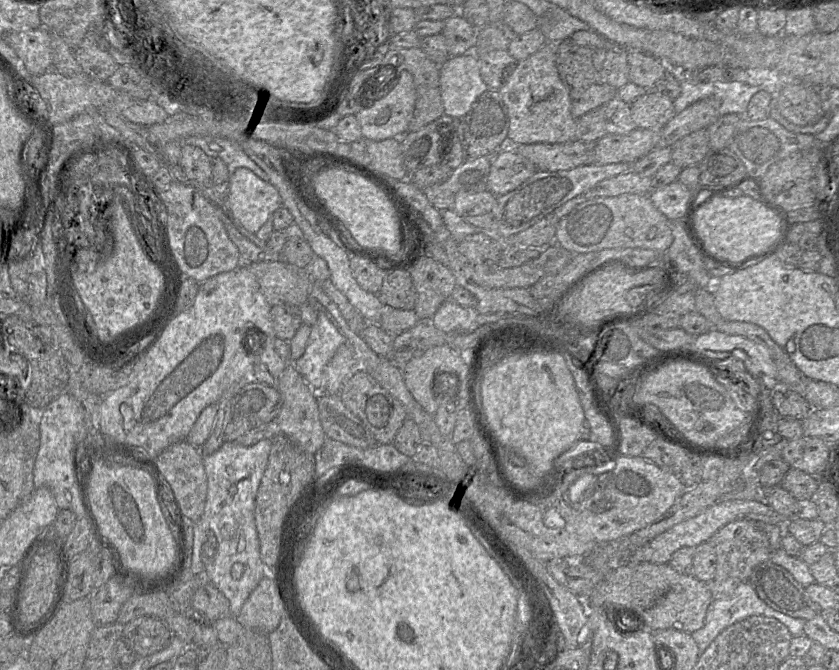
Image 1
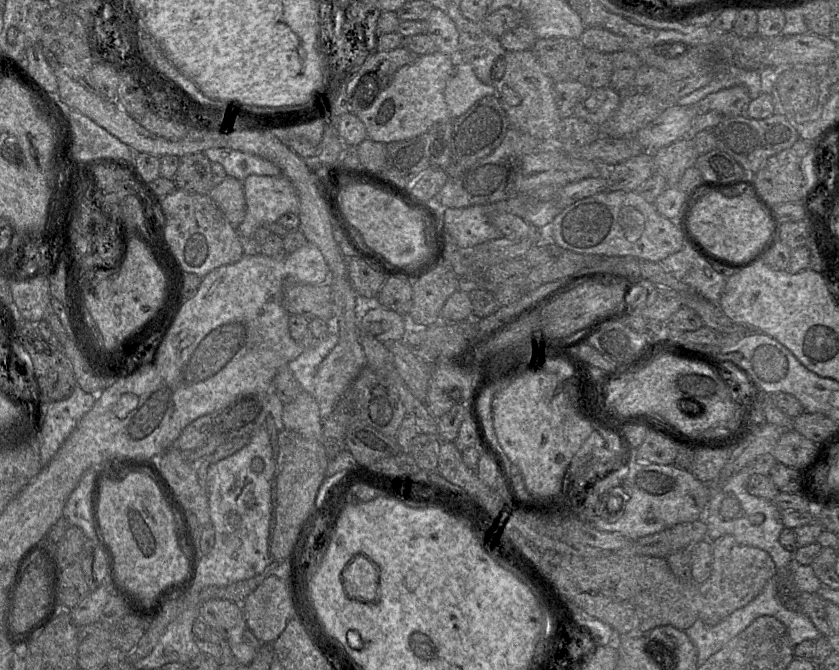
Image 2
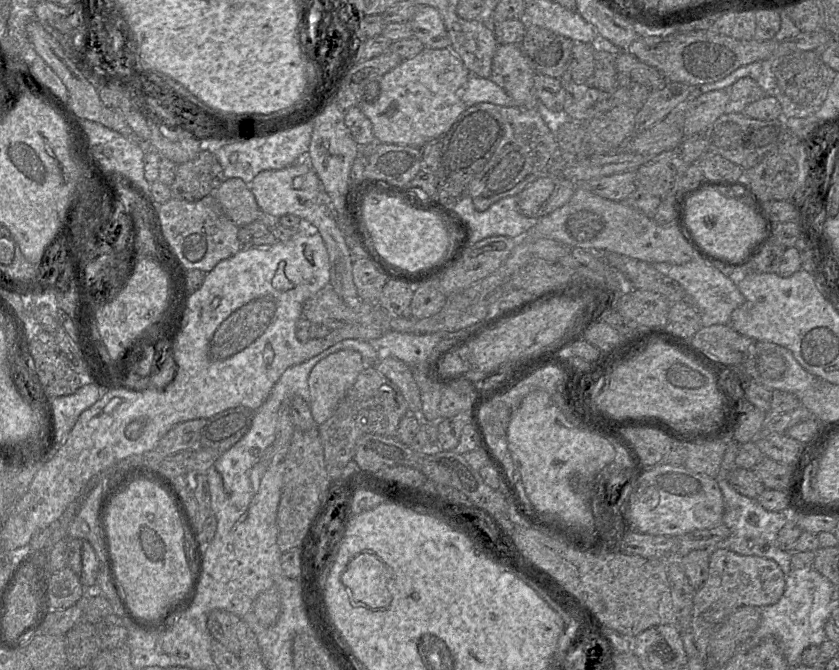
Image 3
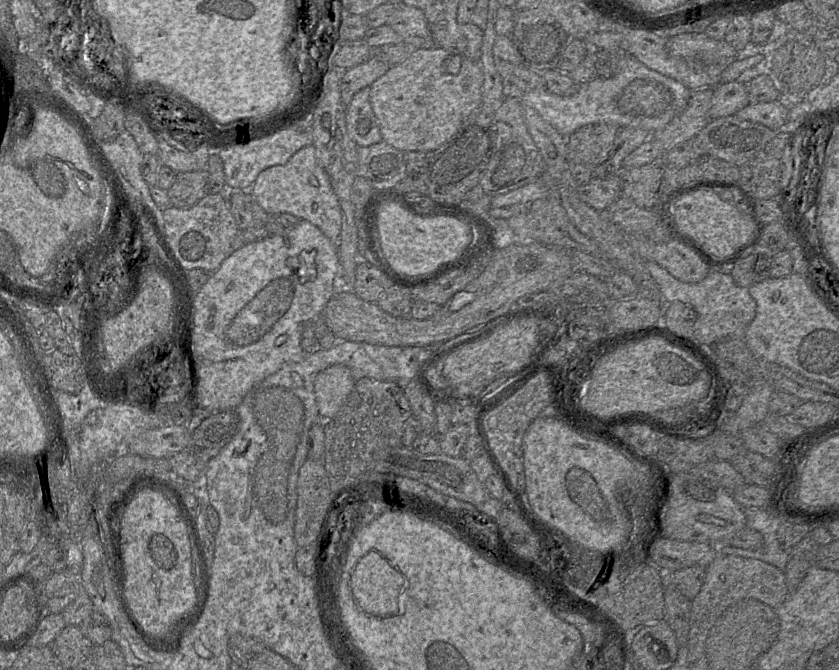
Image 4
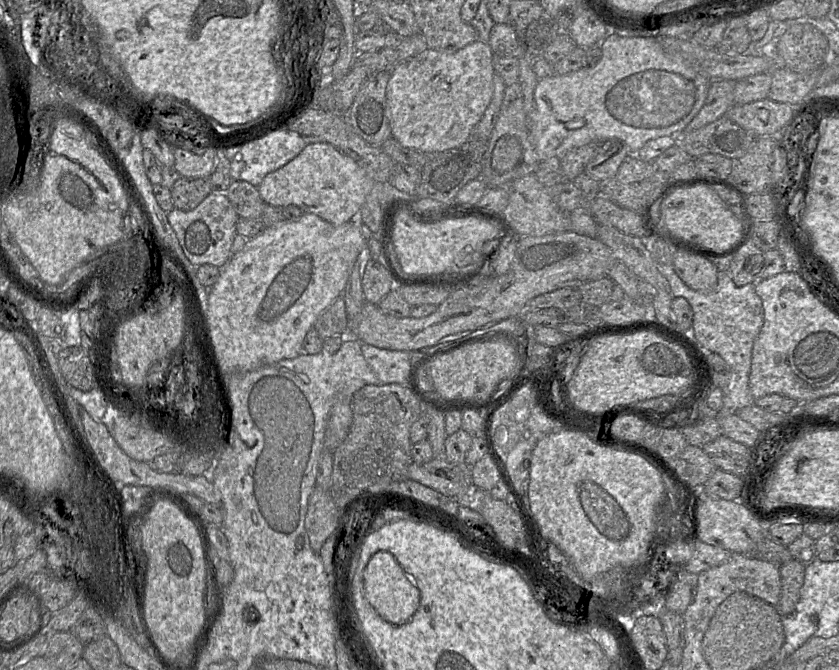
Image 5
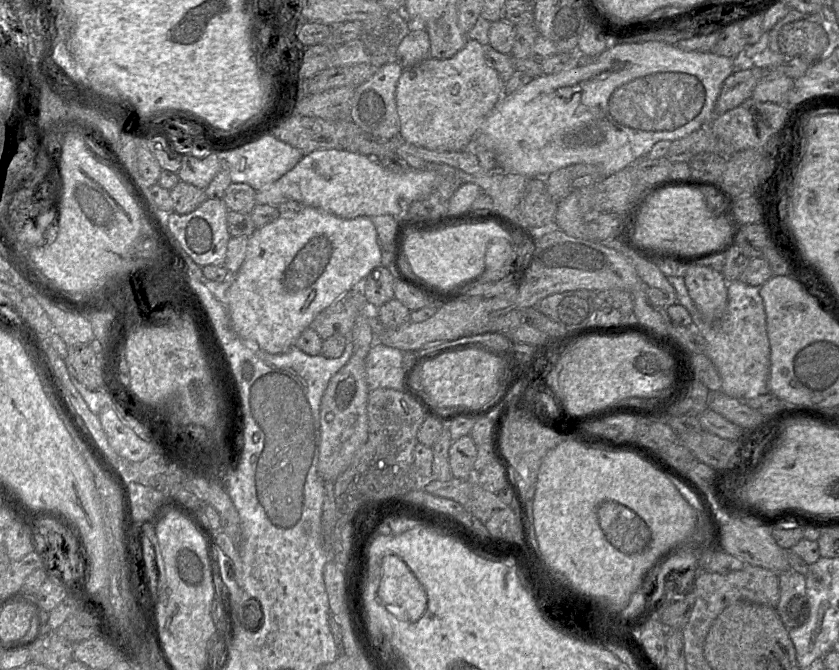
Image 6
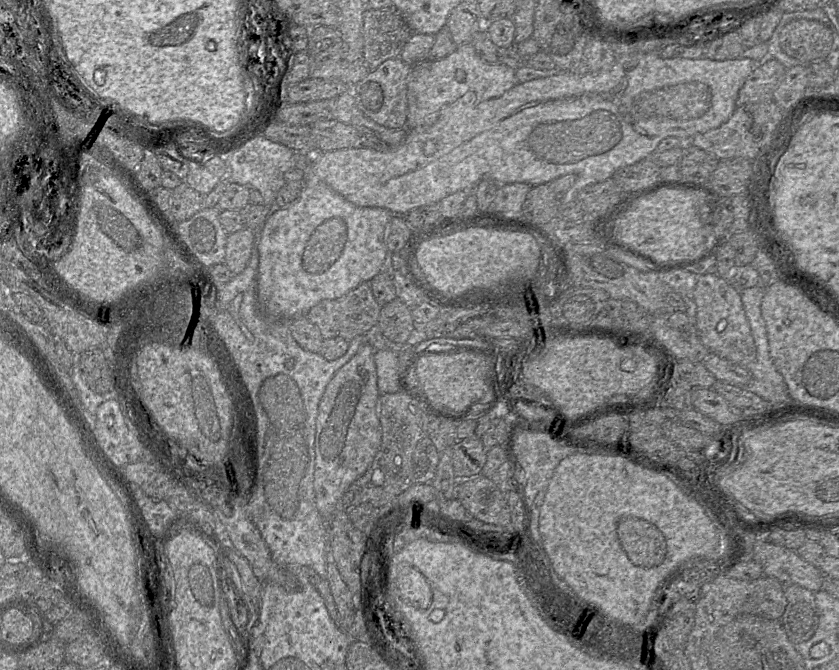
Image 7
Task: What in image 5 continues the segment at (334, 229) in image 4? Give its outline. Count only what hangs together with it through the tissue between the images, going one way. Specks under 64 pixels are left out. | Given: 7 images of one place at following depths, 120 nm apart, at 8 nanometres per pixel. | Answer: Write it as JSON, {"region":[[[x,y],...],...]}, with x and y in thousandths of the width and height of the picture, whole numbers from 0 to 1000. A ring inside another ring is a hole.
{"region":[[[369,213],[344,243],[315,264],[308,279],[315,303],[327,309],[352,306],[361,318],[372,318],[395,333],[405,337],[423,330],[437,291],[447,278],[447,270],[420,236],[408,228],[392,213]]]}

